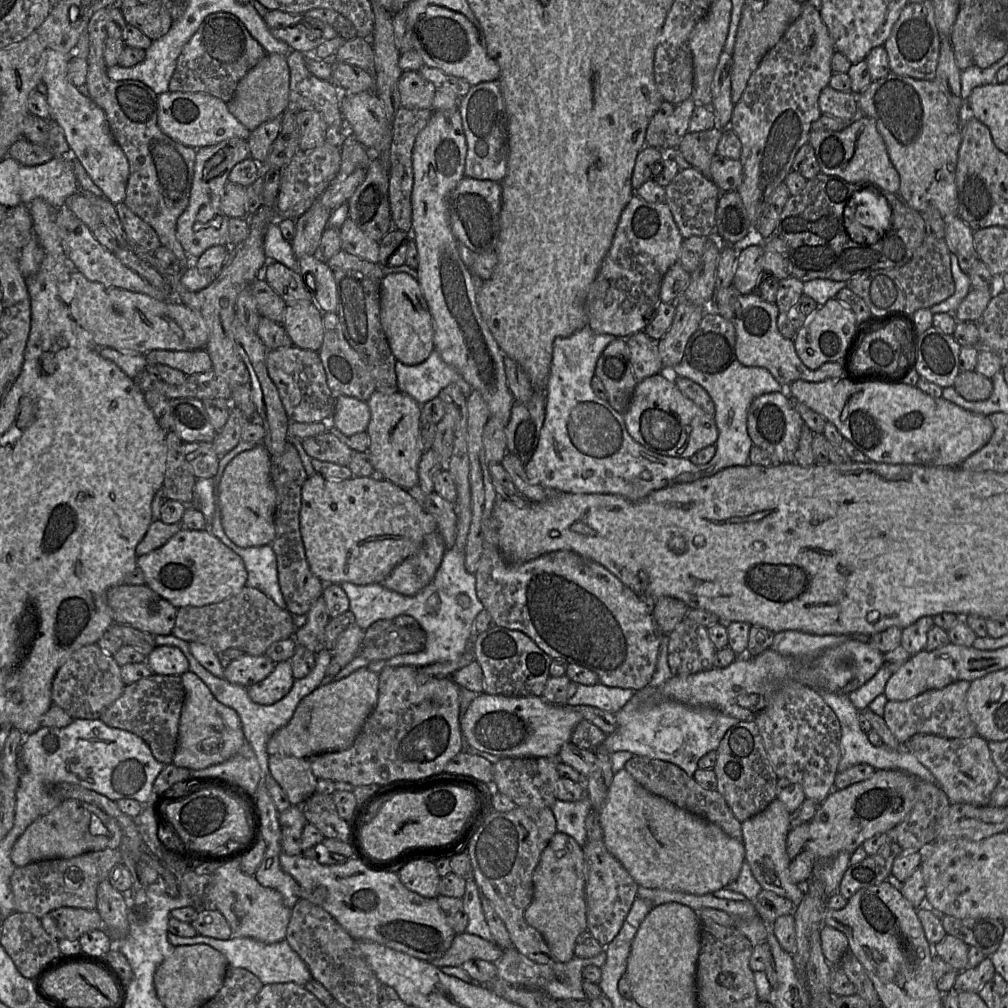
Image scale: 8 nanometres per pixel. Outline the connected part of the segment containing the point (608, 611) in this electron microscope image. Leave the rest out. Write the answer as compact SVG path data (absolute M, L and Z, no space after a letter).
M491 515L488 526L486 527L483 553L475 577L477 595L484 605L484 610L489 612L497 626L523 632L553 659L563 659L570 664L577 664L588 668L597 674L599 683L605 686L637 691L649 684L656 669L662 639L665 637L665 634L662 633L654 618L656 599L650 596L636 594L603 565L567 550L549 552L524 563L509 563L504 559L499 550L496 520Z

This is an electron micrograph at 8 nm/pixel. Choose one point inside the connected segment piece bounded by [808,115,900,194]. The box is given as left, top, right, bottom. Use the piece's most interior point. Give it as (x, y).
(857, 154)

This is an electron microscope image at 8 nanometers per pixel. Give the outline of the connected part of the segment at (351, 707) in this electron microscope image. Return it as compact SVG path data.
M362 667L338 681L321 684L300 701L290 721L271 736L266 746L268 754L310 758L350 748L377 704L378 691L379 674L367 667Z

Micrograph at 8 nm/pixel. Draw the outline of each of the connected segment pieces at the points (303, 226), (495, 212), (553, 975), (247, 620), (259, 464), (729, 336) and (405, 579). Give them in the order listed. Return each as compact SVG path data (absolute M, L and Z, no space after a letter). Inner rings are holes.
M317 199L295 219L295 235L290 243L296 258L315 254L331 212L332 210L326 208Z
M464 176L448 199L450 226L454 237L475 254L496 252L500 234L501 205L500 182Z
M511 947L502 951L501 957L494 962L497 968L497 978L512 985L542 990L556 1000L585 1000L586 995L582 988L582 970L588 965L601 968L606 960L604 947L602 951L592 958L579 958L573 956L568 962L557 962L553 966L538 964L522 955L516 948Z
M244 587L237 594L205 606L178 608L172 634L188 642L199 642L217 654L229 648L238 648L245 654L263 655L273 643L296 632L295 616L278 606L270 597L256 588Z
M263 443L235 456L219 483L219 503L226 535L240 547L271 544L275 538L276 489L271 475L270 454Z
M708 309L689 339L682 360L704 373L718 373L737 360L735 343L733 323L714 309Z
M438 530L429 534L419 550L398 564L384 579L384 586L405 596L417 594L433 580L446 550Z

